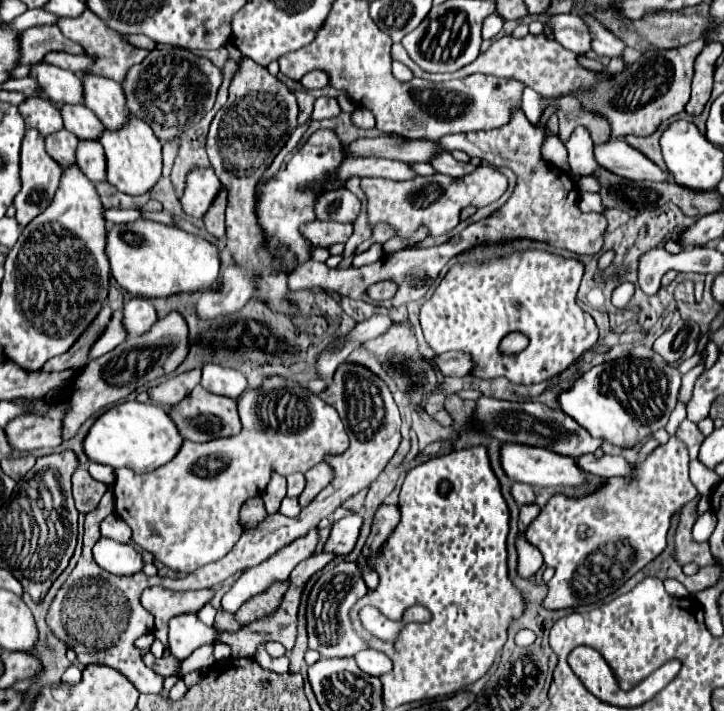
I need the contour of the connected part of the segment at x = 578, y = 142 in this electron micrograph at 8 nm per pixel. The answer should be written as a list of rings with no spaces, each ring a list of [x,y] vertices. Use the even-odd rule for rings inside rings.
[[[577,127],[565,141],[565,147],[569,151],[569,163],[573,175],[575,177],[593,175],[593,171],[597,169],[597,161],[593,161],[593,155],[589,155],[589,147],[593,147],[589,131],[585,127]]]

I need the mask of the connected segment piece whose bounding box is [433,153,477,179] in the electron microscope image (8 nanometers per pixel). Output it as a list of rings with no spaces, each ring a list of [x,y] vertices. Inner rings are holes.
[[[443,153],[443,155],[439,155],[439,157],[433,159],[433,167],[435,167],[437,171],[441,171],[443,175],[449,175],[449,177],[453,177],[453,179],[459,179],[459,177],[465,177],[465,175],[473,173],[477,165],[459,163],[459,161],[453,159],[451,153]]]

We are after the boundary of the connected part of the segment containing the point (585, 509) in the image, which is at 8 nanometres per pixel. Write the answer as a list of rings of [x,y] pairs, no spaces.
[[[673,435],[665,445],[659,445],[659,447],[657,447],[651,455],[647,455],[643,461],[635,463],[635,465],[633,465],[633,473],[635,473],[635,475],[629,477],[629,479],[625,479],[625,477],[611,477],[611,479],[605,481],[605,485],[603,485],[601,489],[597,489],[597,491],[593,491],[593,493],[585,495],[585,497],[565,497],[563,493],[555,493],[555,495],[549,499],[549,503],[543,507],[541,515],[529,525],[529,529],[527,529],[527,541],[529,541],[531,545],[535,545],[535,547],[541,551],[545,567],[553,567],[553,569],[555,569],[553,578],[547,583],[548,593],[543,600],[543,606],[546,609],[560,610],[567,609],[567,607],[579,607],[579,605],[595,603],[593,599],[597,599],[597,597],[599,597],[599,599],[605,599],[607,595],[611,595],[619,585],[623,585],[623,583],[625,583],[627,579],[631,579],[637,571],[641,571],[645,563],[651,563],[659,553],[663,552],[665,545],[667,545],[667,531],[669,531],[669,527],[671,527],[671,517],[675,515],[677,509],[681,509],[685,503],[689,503],[689,501],[693,501],[693,499],[697,497],[697,489],[695,489],[695,485],[689,481],[689,455],[687,455],[687,447],[685,447],[685,443],[679,441],[675,435]]]

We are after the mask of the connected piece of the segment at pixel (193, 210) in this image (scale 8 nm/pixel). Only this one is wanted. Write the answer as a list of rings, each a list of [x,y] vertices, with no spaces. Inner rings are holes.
[[[195,169],[187,175],[187,187],[181,197],[183,211],[191,217],[203,217],[219,195],[221,183],[217,181],[213,169]]]

